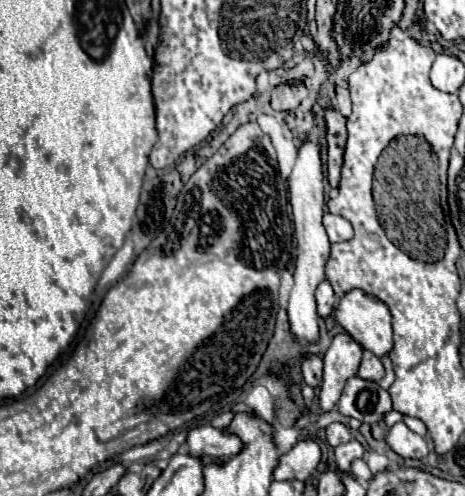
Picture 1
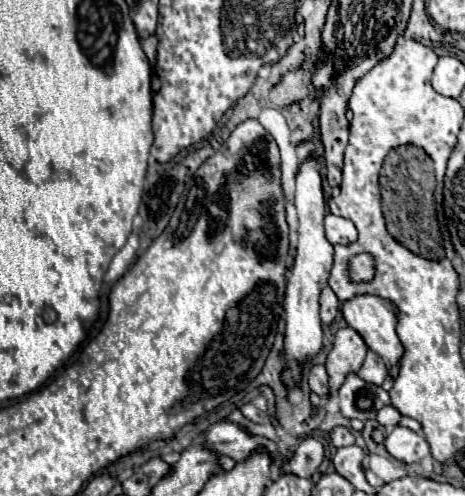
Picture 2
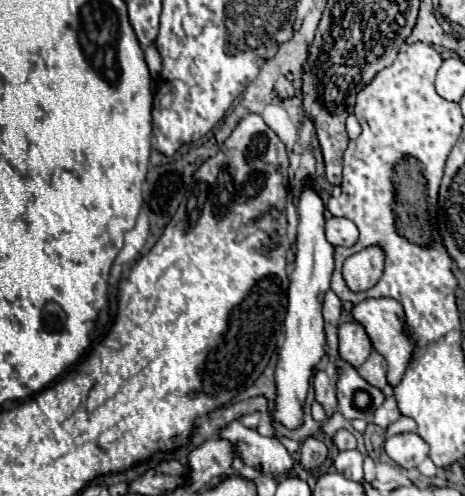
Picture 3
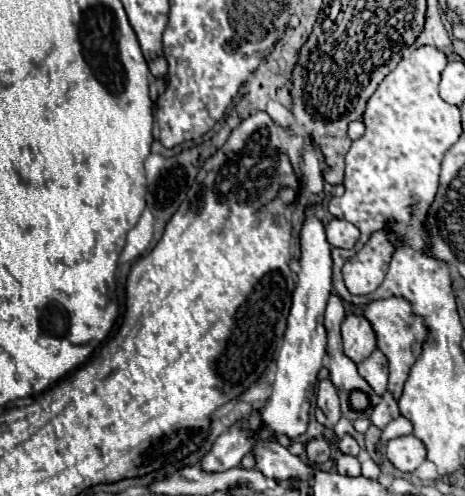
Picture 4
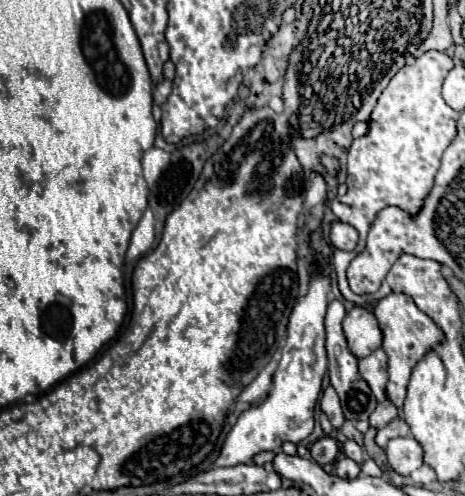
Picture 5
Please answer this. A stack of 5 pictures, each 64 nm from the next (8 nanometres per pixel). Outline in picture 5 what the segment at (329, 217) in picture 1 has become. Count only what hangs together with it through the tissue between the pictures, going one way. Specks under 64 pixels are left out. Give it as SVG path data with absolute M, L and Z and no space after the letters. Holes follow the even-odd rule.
M334 222L332 230L330 230L330 242L338 248L338 250L354 250L358 244L358 232L344 222Z

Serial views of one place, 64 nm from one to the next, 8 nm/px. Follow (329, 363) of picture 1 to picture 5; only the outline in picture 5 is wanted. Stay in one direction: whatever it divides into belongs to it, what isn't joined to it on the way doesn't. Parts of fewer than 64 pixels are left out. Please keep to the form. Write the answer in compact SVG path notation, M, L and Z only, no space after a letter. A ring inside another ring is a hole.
M354 306L344 318L344 334L348 340L348 348L354 356L364 358L382 346L382 328L372 310Z

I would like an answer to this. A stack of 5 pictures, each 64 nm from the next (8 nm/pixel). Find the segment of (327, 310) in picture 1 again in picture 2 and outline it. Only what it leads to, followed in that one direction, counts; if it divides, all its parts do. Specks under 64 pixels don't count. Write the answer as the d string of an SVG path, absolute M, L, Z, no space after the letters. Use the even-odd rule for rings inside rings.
M326 286L322 290L322 294L320 294L320 318L322 318L322 324L330 326L338 312L340 312L340 300L332 292L332 288Z

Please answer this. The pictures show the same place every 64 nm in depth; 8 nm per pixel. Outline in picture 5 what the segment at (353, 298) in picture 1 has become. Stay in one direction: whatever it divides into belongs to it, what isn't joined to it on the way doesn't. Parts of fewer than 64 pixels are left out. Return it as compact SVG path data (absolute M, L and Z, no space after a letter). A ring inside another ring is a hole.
M388 294L386 298L382 298L376 304L374 314L376 314L380 326L384 328L382 350L388 354L388 374L390 374L390 380L388 380L388 386L386 386L386 394L388 394L388 400L398 410L402 410L412 368L432 348L436 348L438 344L444 342L444 332L440 332L440 328L434 324L434 320L428 314L420 312L420 308L416 308L414 300L410 296L404 296L404 294Z

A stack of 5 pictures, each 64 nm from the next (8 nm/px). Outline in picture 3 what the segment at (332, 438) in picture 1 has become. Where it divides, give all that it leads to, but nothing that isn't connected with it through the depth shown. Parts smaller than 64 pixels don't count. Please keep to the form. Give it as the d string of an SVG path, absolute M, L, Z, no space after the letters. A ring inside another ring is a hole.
M338 430L334 436L334 444L340 450L348 450L348 448L356 448L356 438L348 432L348 430Z

